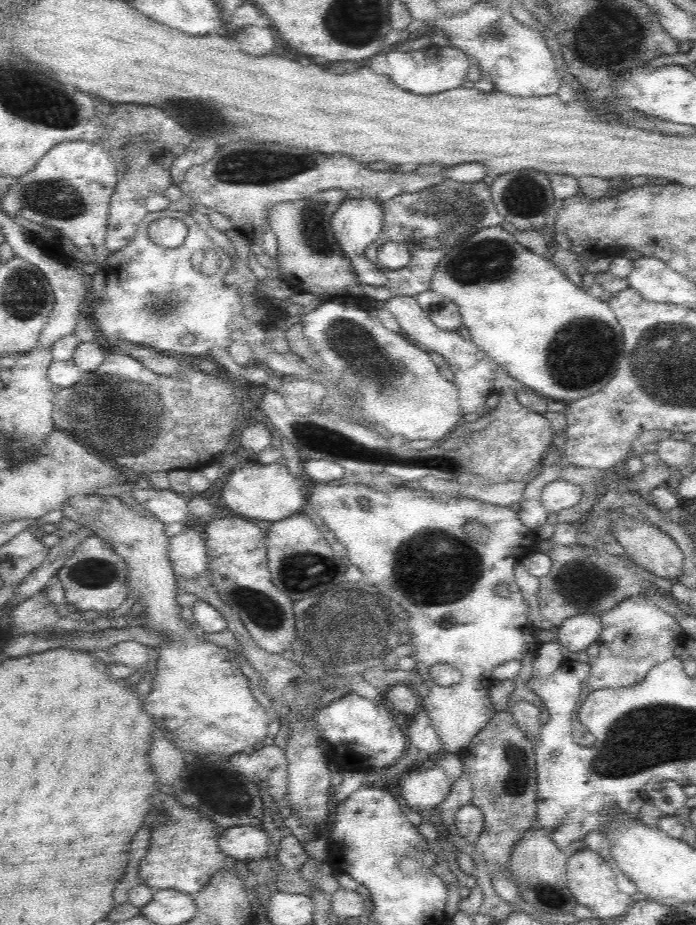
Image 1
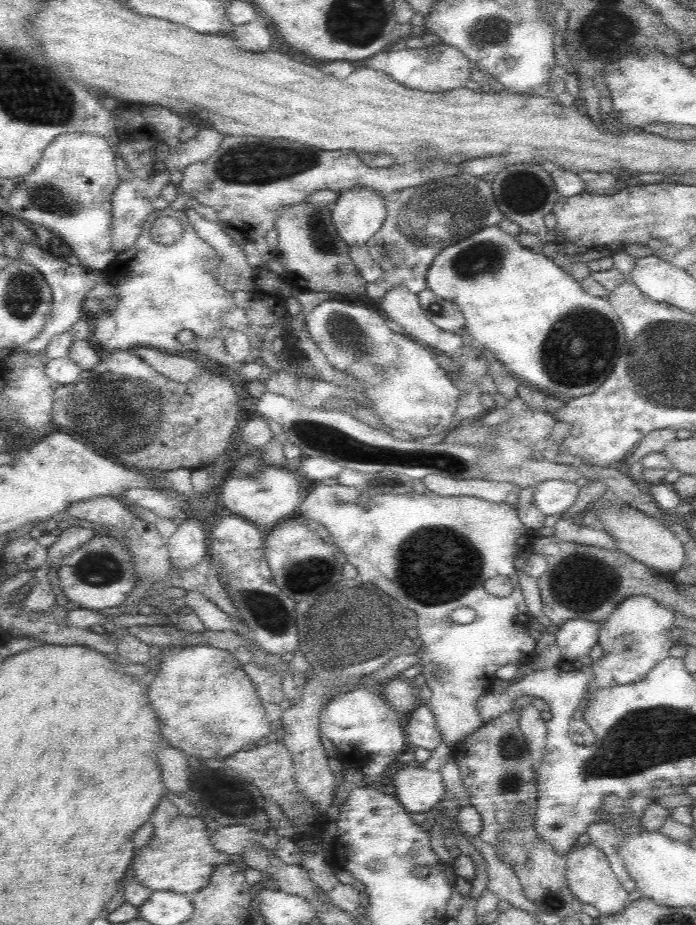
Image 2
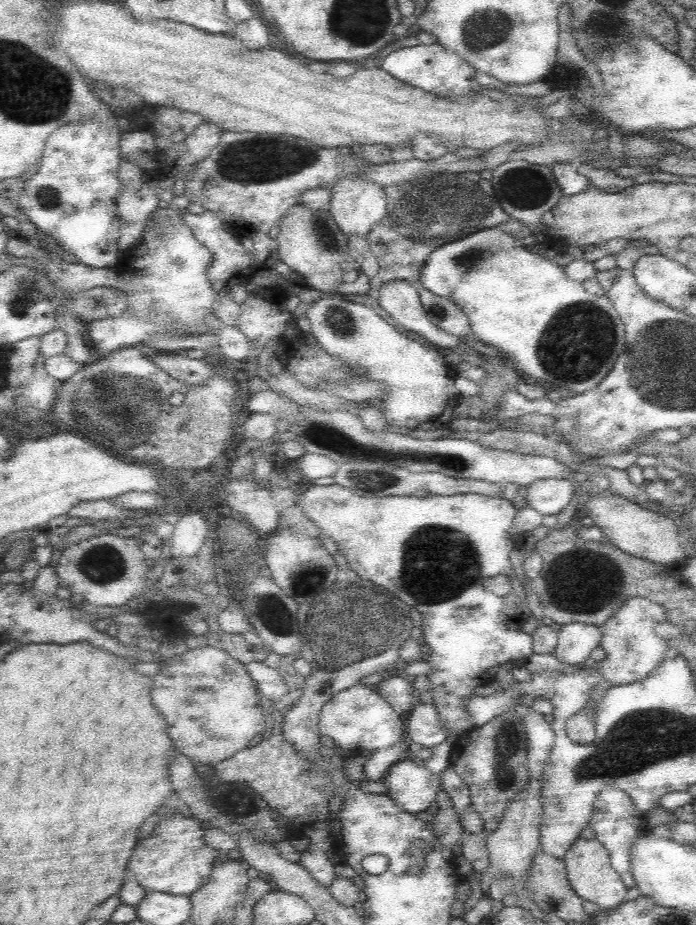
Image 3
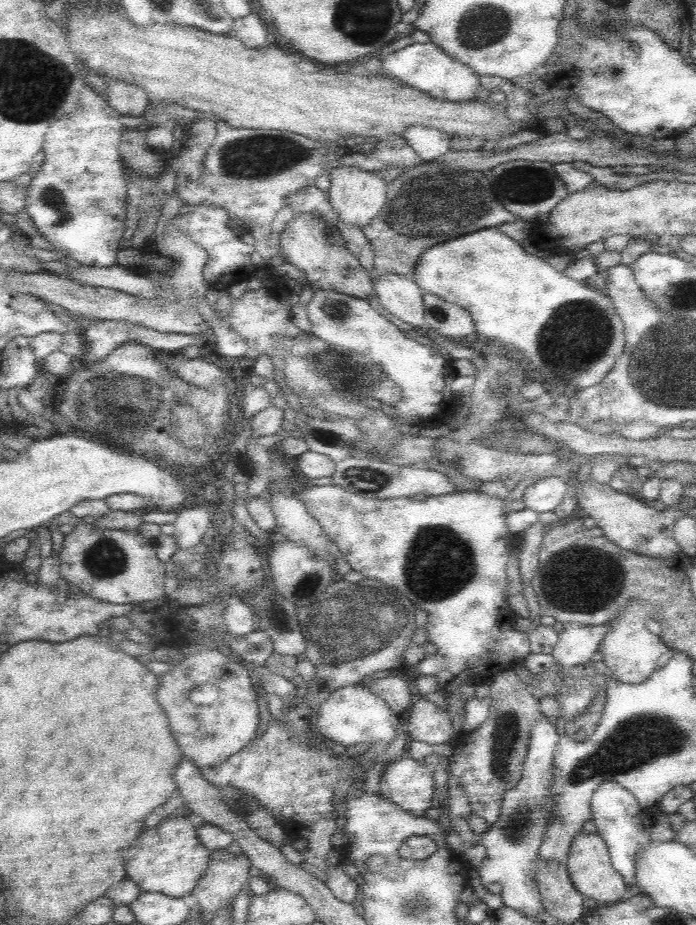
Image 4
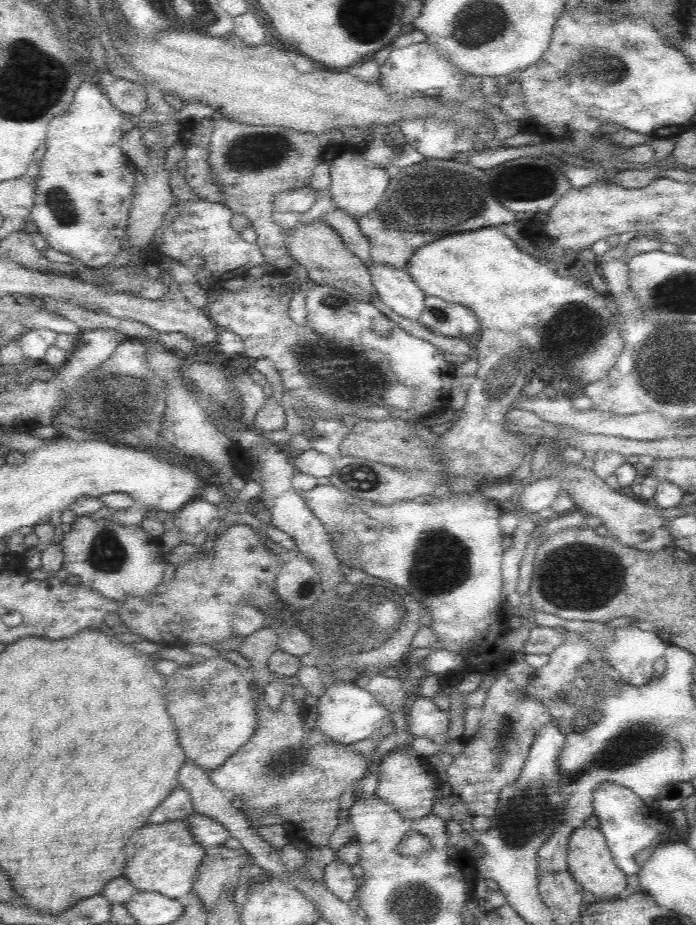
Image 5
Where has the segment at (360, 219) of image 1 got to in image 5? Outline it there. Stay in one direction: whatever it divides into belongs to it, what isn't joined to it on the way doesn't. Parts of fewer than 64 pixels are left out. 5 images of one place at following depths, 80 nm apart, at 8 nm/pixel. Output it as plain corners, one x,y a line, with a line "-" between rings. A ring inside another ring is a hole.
348,147
332,161
329,188
333,207
346,211
356,220
378,206
389,186
392,173
380,165
368,163
362,156
363,152
358,151
356,148

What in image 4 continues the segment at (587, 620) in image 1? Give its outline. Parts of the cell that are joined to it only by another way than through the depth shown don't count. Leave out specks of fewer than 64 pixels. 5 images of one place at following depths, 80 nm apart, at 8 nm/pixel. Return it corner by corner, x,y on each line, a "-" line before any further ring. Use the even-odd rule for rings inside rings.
563,624
559,626
560,635
554,645
553,654
556,666
576,671
591,661
600,643
609,632
608,624
599,626
581,626

